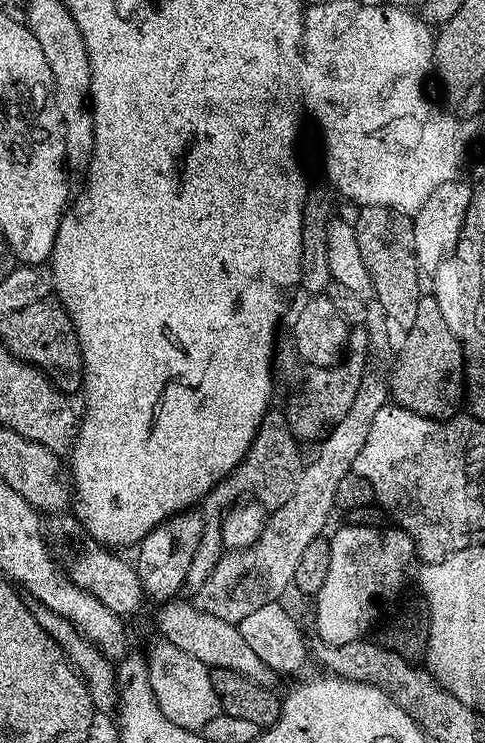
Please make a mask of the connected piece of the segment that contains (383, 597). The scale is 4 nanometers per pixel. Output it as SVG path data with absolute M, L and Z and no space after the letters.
M345 523L344 528L330 536L330 571L326 573L326 582L322 590L314 597L316 604L316 632L319 643L330 648L341 648L350 642L367 637L368 627L380 616L380 611L404 588L404 579L412 568L416 556L416 547L405 532L395 526L368 528L365 525Z

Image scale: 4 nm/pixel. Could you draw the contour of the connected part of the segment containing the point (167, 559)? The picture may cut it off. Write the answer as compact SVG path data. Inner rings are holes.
M189 510L164 520L154 530L147 533L138 545L138 558L134 567L139 574L145 595L157 603L173 599L182 590L188 567L200 544L203 519L199 513Z

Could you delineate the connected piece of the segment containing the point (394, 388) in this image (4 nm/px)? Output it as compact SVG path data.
M421 295L414 326L410 326L403 336L400 353L388 376L391 403L419 416L431 416L433 420L452 419L466 404L464 348L450 326L446 326L446 318L442 318L442 310L438 310L438 302L433 296Z

